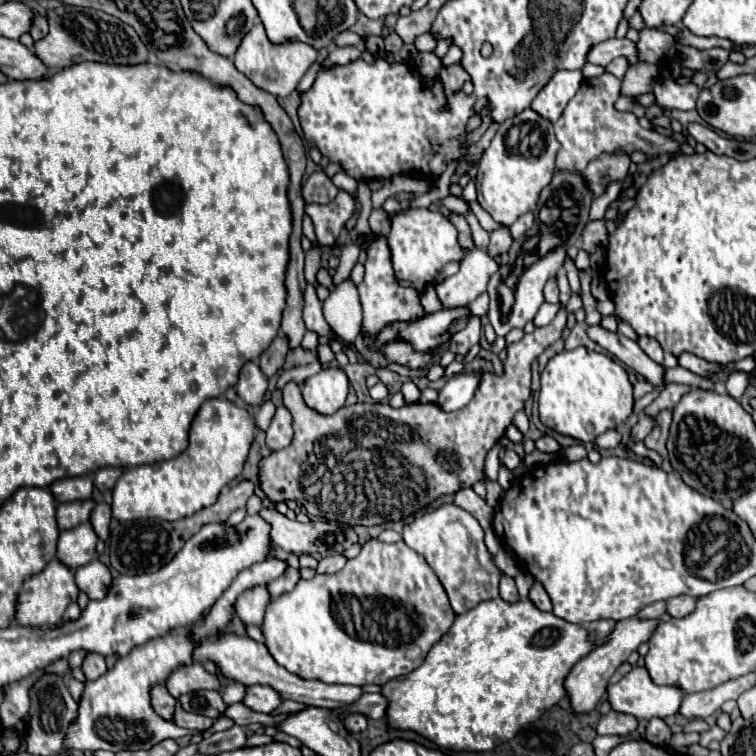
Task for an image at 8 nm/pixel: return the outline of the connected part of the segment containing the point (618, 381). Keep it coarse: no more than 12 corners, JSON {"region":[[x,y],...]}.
{"region":[[577,347],[541,371],[539,417],[595,441],[631,415],[609,355]]}

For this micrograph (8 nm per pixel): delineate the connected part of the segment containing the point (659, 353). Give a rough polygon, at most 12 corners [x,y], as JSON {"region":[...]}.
{"region":[[639,337],[639,347],[663,363],[663,349],[653,337]]}

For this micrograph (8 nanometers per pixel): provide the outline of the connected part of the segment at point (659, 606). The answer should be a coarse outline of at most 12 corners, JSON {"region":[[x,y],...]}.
{"region":[[665,601],[647,605],[639,617],[657,619],[665,613]]}

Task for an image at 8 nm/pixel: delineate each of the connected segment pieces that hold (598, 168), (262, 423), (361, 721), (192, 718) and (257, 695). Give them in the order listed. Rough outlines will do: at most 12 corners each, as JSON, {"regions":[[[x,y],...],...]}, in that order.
{"regions":[[[605,153],[583,171],[591,195],[627,175],[625,153]],[[264,401],[257,415],[255,425],[267,429],[273,416],[275,405]],[[353,713],[343,725],[349,733],[365,731],[365,715]],[[175,705],[175,725],[189,731],[209,729],[213,719]],[[263,685],[245,689],[241,703],[271,713],[281,705],[279,693]]]}

